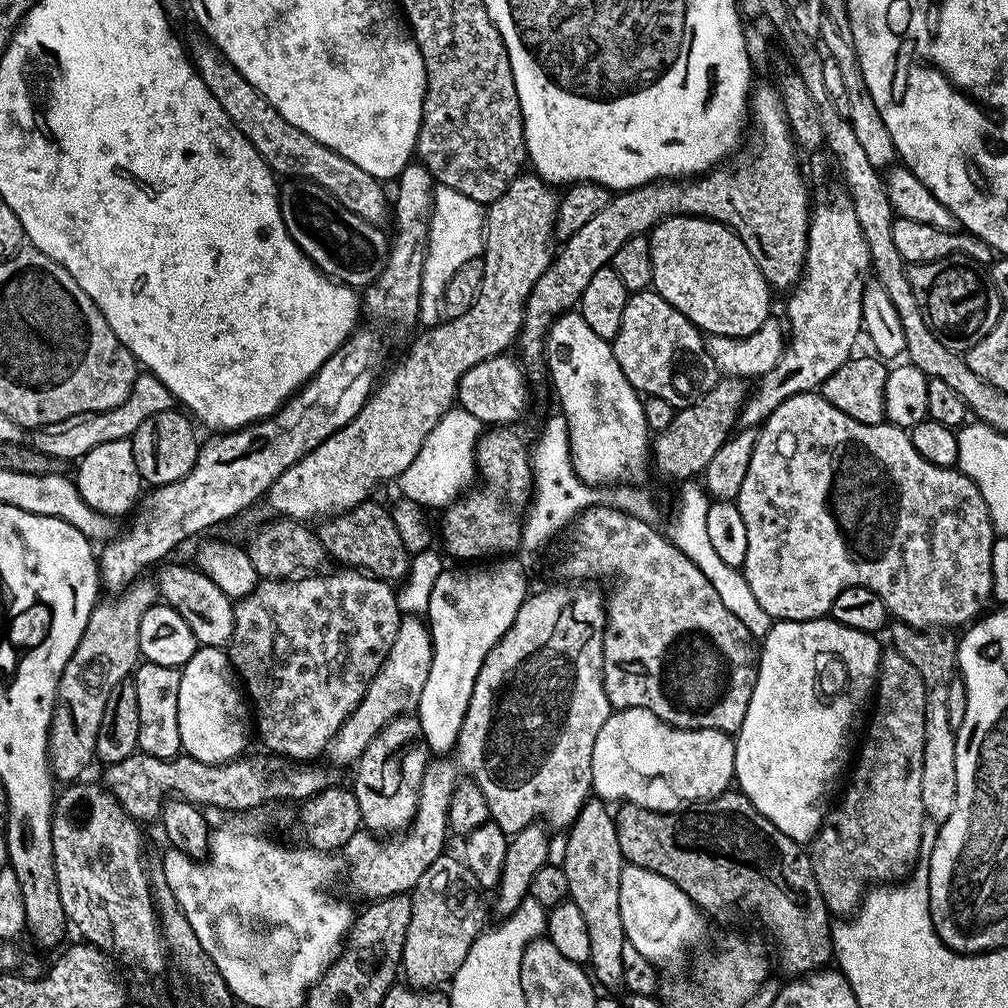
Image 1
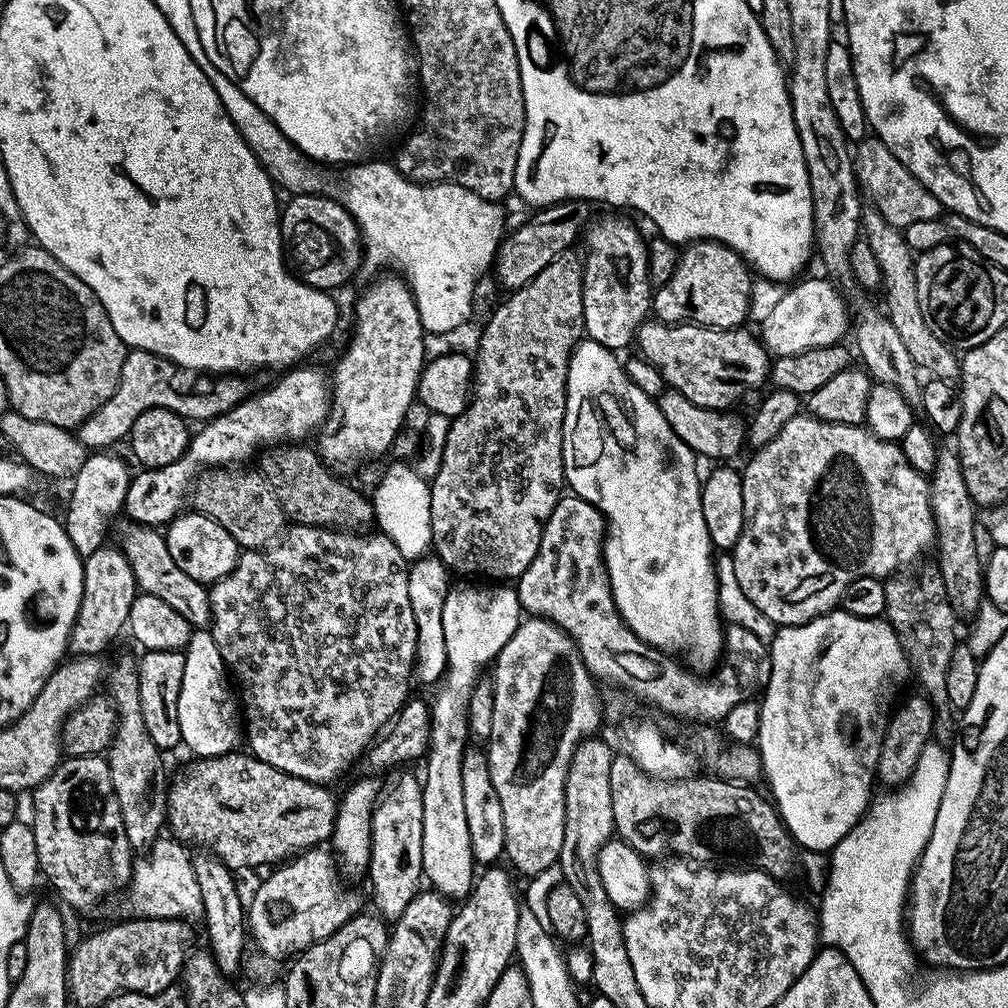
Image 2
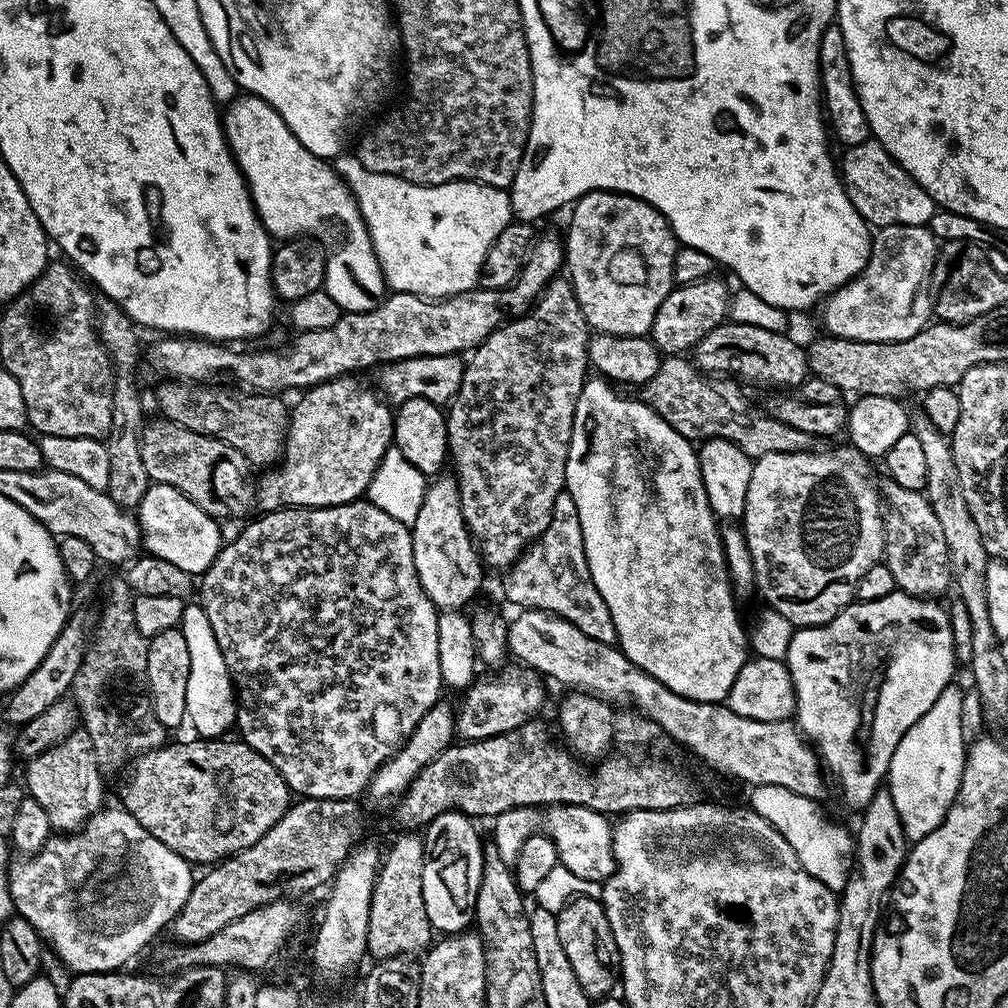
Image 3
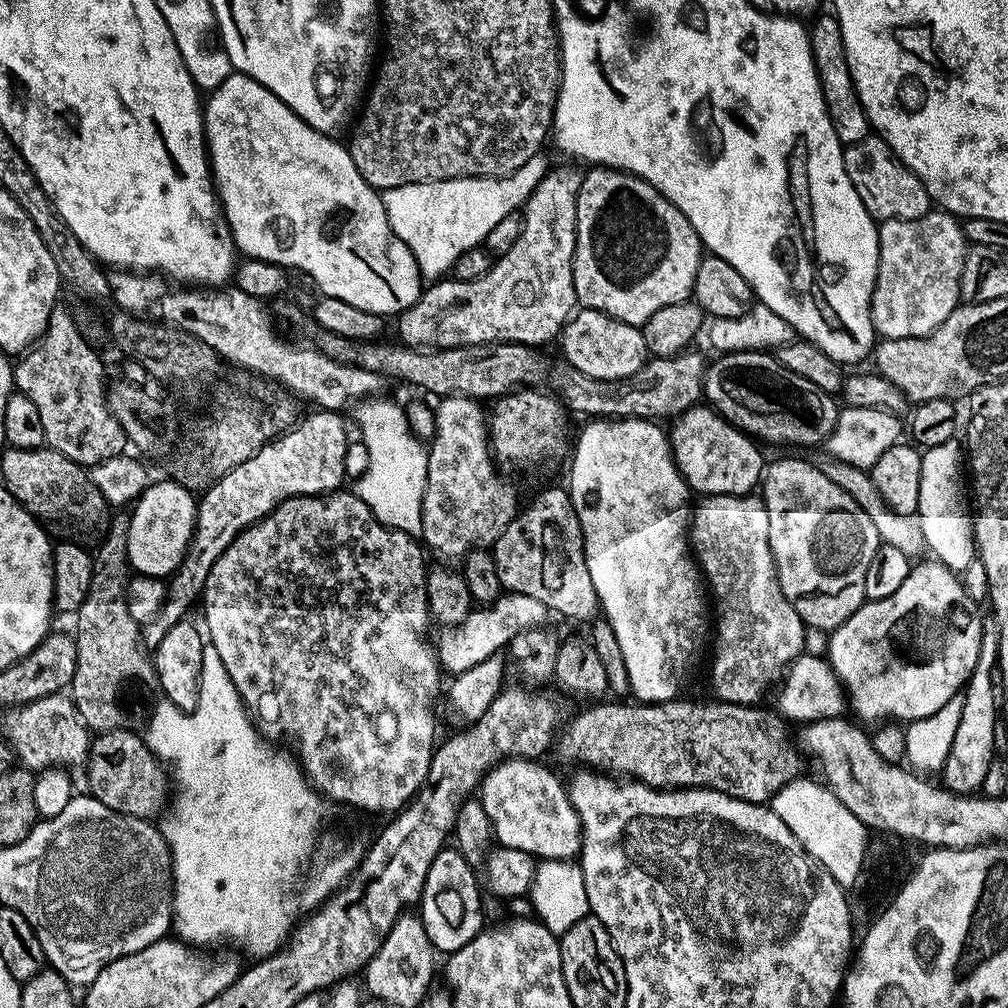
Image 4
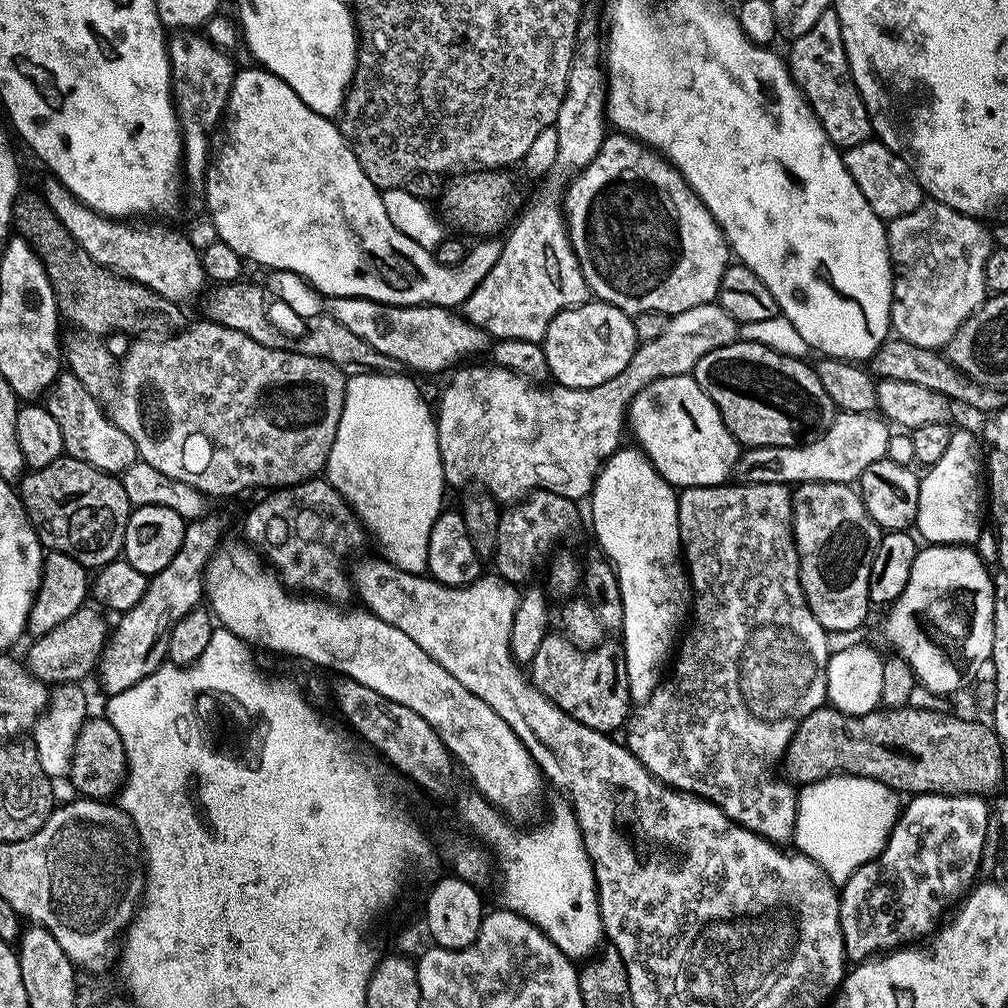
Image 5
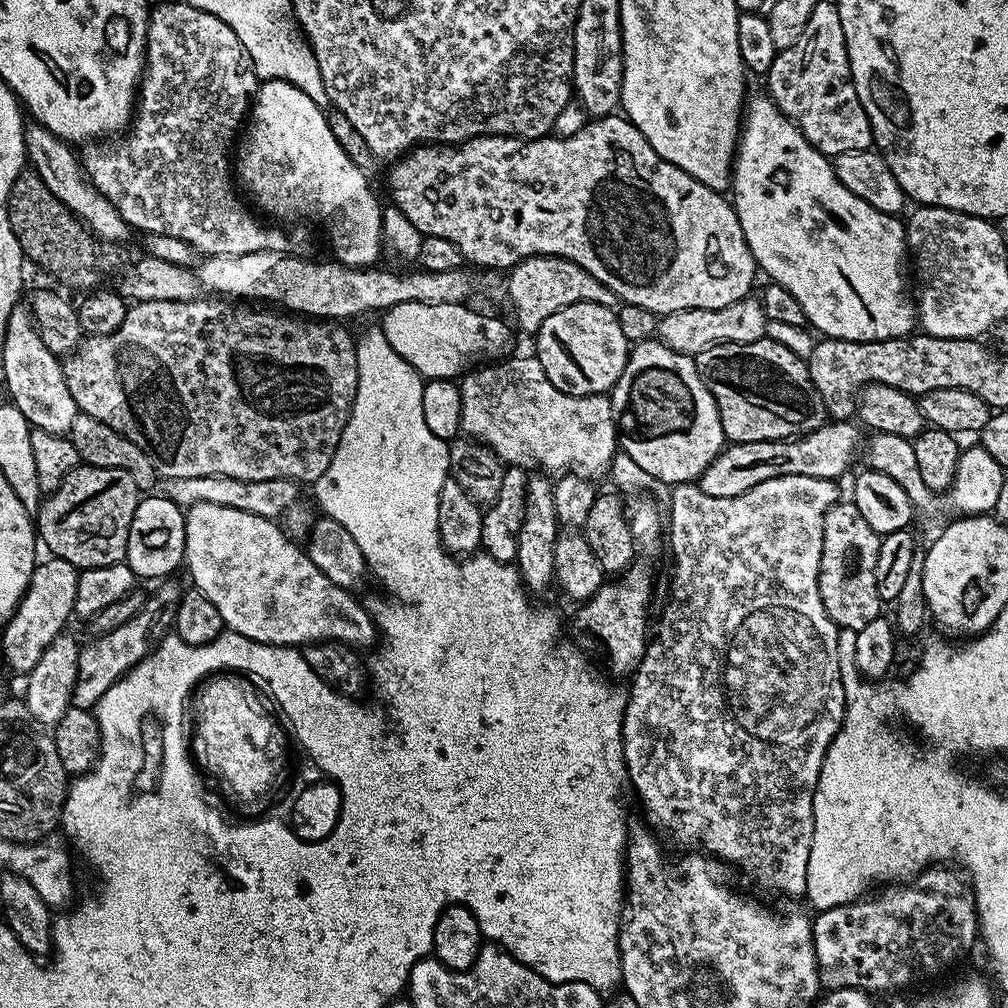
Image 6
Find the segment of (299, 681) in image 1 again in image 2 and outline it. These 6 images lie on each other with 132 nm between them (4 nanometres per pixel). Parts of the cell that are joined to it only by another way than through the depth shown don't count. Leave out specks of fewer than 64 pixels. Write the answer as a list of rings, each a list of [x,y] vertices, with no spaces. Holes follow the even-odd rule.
[[[293,523],[275,546],[268,546],[263,550],[241,551],[237,555],[234,570],[230,570],[230,574],[226,574],[208,588],[208,601],[212,607],[210,631],[224,659],[225,669],[231,675],[233,672],[240,683],[238,696],[242,701],[242,716],[246,721],[246,744],[248,740],[247,747],[251,755],[284,773],[325,786],[331,785],[331,780],[338,779],[351,766],[352,760],[360,760],[365,755],[374,737],[380,732],[379,728],[383,729],[409,701],[408,683],[414,680],[418,630],[414,622],[414,610],[410,606],[409,561],[405,560],[402,550],[394,546],[389,536],[364,535],[368,534],[361,534],[356,530],[315,528],[313,524]]]

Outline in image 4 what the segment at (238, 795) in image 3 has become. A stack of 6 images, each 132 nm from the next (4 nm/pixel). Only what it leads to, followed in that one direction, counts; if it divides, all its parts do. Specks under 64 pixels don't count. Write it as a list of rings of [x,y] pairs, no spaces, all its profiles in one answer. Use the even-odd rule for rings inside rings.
[[[119,728],[99,733],[88,745],[87,768],[87,791],[98,802],[102,802],[102,806],[110,806],[110,810],[115,812],[121,812],[127,816],[137,816],[139,820],[151,821],[163,813],[170,799],[169,773],[144,743],[143,735],[137,734],[133,729]]]

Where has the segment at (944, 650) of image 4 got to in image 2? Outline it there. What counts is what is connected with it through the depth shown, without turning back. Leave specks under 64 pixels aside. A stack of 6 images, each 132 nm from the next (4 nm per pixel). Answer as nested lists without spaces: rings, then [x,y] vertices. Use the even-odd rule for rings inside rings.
[[[843,610],[825,612],[805,624],[781,627],[770,651],[770,678],[759,701],[760,721],[754,737],[762,774],[768,778],[771,799],[793,841],[809,852],[828,854],[869,809],[880,744],[894,708],[892,699],[908,676],[910,680],[910,657],[887,619],[871,620]]]

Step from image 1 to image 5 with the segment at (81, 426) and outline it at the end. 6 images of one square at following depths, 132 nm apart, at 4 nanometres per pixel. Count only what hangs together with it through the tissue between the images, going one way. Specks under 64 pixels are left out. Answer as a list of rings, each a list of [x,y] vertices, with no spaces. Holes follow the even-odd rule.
[[[585,15],[576,31],[576,49],[566,78],[566,94],[562,106],[558,106],[554,125],[558,134],[554,166],[543,177],[540,193],[529,202],[520,221],[511,225],[512,233],[503,241],[504,249],[494,270],[482,278],[478,290],[462,305],[464,319],[483,328],[489,337],[540,344],[549,322],[559,312],[590,300],[588,283],[572,248],[572,239],[568,237],[562,197],[568,182],[599,154],[604,144],[607,99],[608,81],[602,67],[602,24]]]

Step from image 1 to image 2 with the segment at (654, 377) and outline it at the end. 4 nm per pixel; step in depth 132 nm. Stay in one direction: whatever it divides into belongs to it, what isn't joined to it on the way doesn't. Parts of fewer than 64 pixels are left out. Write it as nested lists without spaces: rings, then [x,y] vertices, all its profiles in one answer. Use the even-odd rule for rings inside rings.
[[[649,318],[640,325],[635,343],[640,344],[639,355],[660,372],[669,389],[680,392],[690,402],[703,408],[728,410],[732,403],[743,394],[744,388],[760,388],[770,376],[770,353],[759,339],[747,332],[747,327],[706,328],[703,324],[663,324],[660,320]]]

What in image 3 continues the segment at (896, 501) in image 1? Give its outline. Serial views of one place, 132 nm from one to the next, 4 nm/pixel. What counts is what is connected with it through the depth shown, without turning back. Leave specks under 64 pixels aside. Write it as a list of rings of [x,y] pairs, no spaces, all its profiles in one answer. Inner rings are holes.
[[[845,446],[845,448],[836,448],[833,452],[820,452],[821,450],[813,450],[811,452],[791,452],[790,454],[766,454],[765,456],[755,457],[752,473],[750,474],[750,486],[746,486],[746,506],[744,507],[744,514],[742,517],[742,527],[744,529],[744,537],[748,543],[748,549],[752,555],[752,565],[754,566],[754,574],[756,575],[755,589],[760,590],[760,596],[765,600],[767,607],[776,611],[790,621],[793,626],[799,626],[800,628],[814,628],[818,624],[828,624],[831,620],[837,616],[847,604],[853,603],[856,595],[856,587],[858,582],[862,578],[862,574],[866,574],[866,570],[870,570],[870,566],[881,563],[882,553],[884,551],[884,517],[882,515],[882,501],[877,485],[871,484],[868,481],[868,468],[865,463],[865,456],[857,449],[851,446]]]

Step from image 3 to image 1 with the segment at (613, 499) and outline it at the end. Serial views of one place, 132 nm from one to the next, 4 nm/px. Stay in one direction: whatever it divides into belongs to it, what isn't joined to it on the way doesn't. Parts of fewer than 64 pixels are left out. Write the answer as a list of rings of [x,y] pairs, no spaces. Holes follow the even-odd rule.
[[[569,310],[556,317],[548,328],[544,342],[544,356],[548,360],[548,372],[560,399],[559,411],[568,423],[569,450],[573,470],[578,478],[593,486],[618,485],[640,476],[650,464],[650,431],[644,417],[641,397],[624,374],[612,353],[612,345],[603,340],[586,324],[579,311]]]

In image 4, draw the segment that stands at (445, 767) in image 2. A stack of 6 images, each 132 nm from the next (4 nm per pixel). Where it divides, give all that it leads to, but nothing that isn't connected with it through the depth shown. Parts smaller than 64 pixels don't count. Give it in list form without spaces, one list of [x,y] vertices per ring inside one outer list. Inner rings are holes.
[[[445,846],[430,862],[426,886],[420,895],[418,915],[426,926],[426,934],[433,948],[440,954],[456,952],[470,942],[485,927],[484,908],[480,905],[480,888],[476,885],[473,865],[455,847]]]

